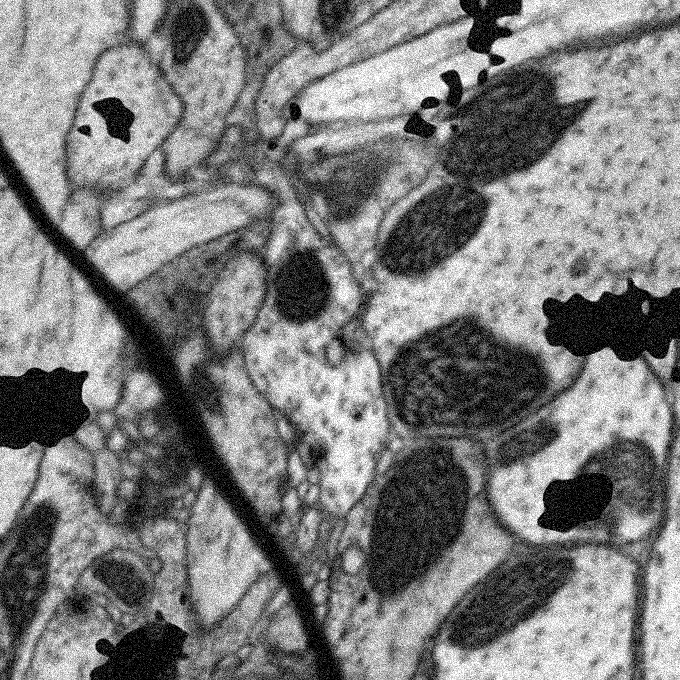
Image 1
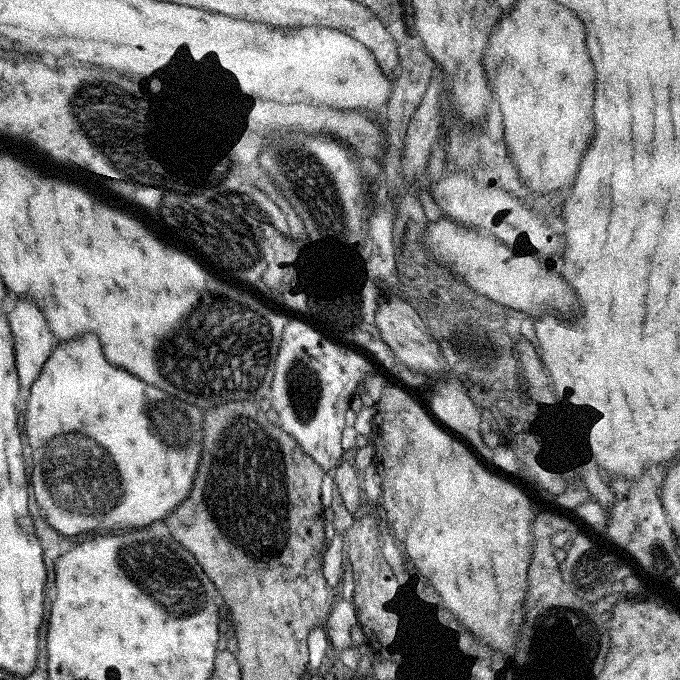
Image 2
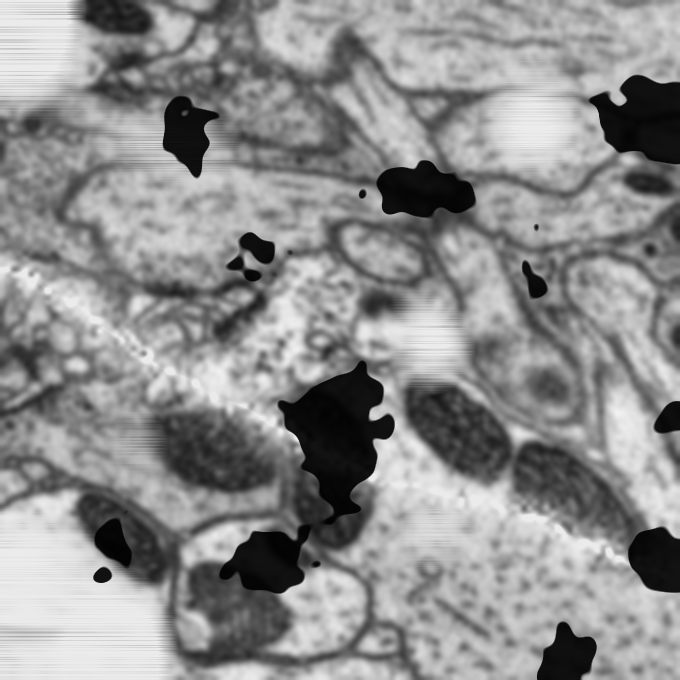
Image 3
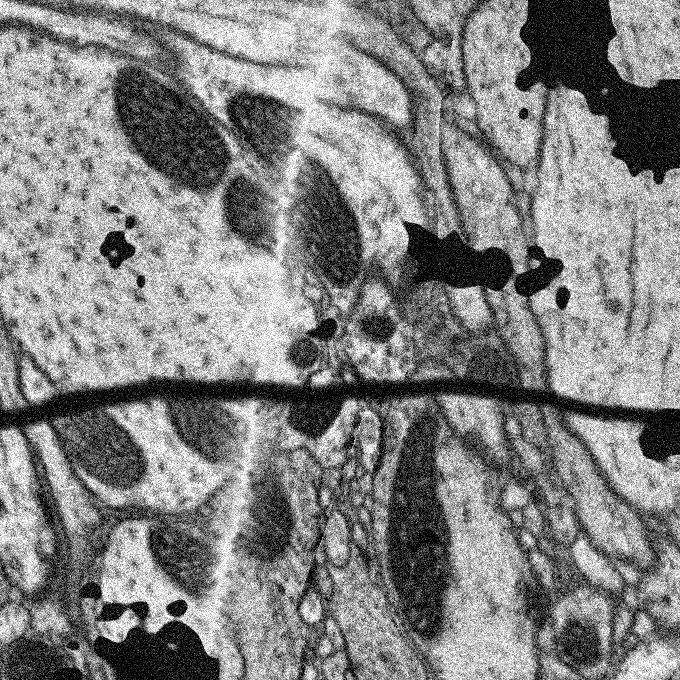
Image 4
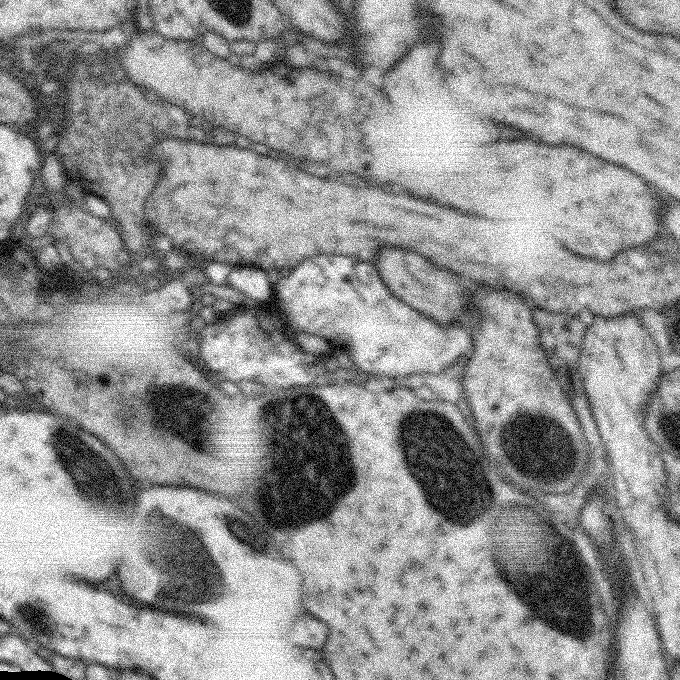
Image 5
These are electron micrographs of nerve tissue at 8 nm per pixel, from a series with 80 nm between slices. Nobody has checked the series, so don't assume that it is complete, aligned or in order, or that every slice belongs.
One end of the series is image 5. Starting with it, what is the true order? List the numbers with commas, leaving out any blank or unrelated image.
5, 3, 1, 2, 4

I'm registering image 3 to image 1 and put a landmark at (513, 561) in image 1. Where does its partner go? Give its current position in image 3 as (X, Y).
(153, 532)

